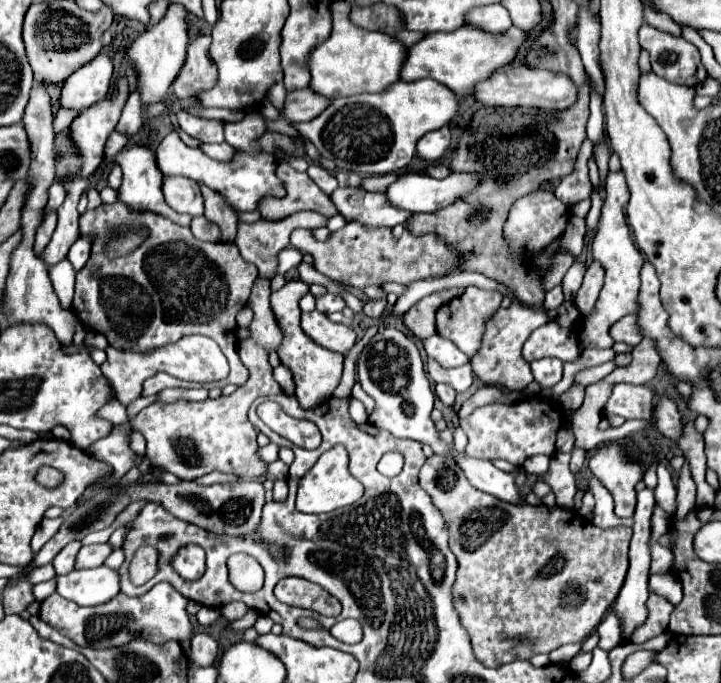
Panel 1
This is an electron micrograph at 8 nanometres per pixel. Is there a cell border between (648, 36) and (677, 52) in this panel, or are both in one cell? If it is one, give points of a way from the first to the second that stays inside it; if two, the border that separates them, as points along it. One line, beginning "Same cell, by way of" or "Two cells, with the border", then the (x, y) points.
Same cell, by way of (664, 36)

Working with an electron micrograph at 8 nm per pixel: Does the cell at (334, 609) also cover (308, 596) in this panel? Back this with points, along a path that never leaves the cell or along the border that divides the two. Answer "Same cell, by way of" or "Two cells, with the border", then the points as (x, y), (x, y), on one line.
Same cell, by way of (316, 592)

